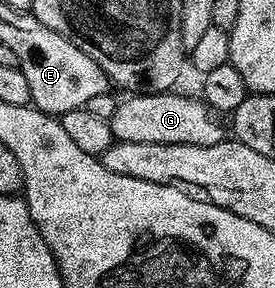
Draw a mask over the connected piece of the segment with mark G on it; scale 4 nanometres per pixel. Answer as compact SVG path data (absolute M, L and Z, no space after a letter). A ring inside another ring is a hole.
M178 92L126 96L119 101L116 112L110 117L110 127L117 141L132 140L136 144L220 144L228 134L221 126L219 115L211 110L201 97L189 98ZM126 98L126 99L125 99Z

